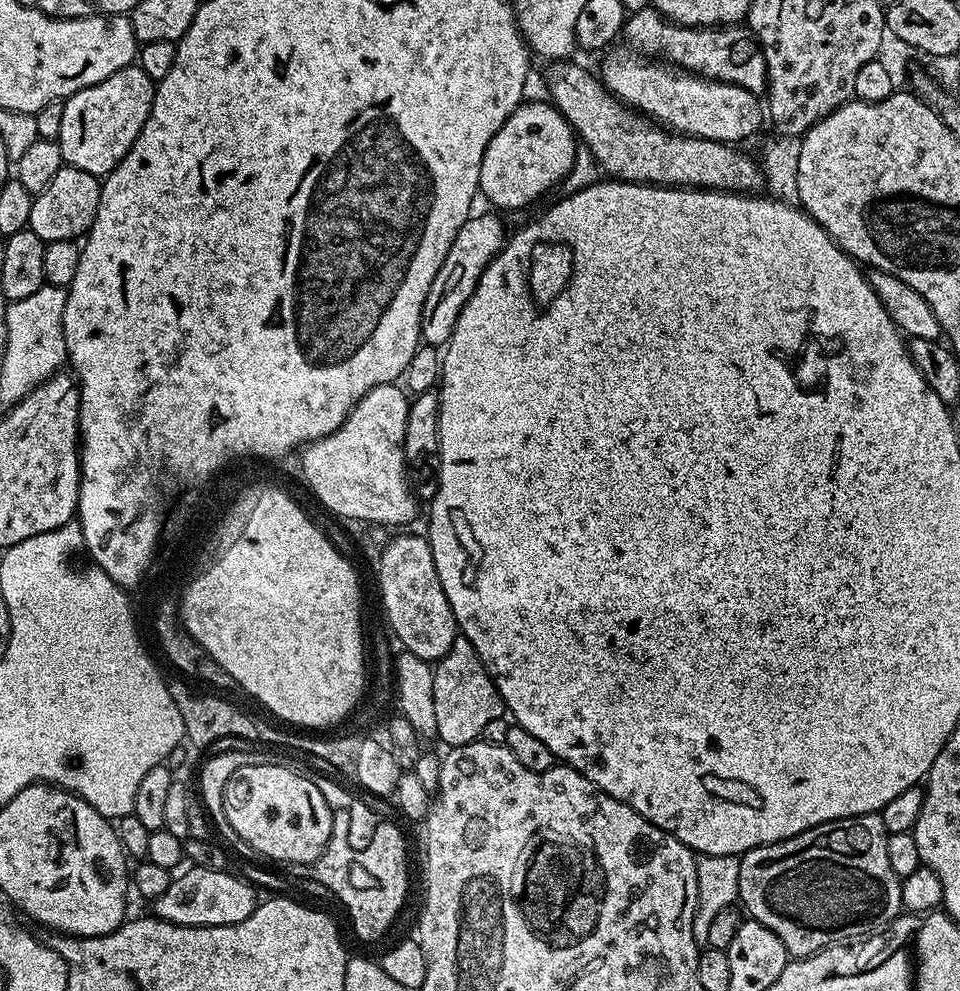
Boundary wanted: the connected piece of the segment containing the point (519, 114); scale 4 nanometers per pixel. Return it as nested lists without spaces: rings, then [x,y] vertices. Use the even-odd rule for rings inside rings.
[[[530,100],[518,105],[502,122],[482,154],[479,191],[483,199],[485,196],[500,208],[524,208],[534,203],[543,192],[566,179],[576,164],[578,137],[564,115],[551,102]]]

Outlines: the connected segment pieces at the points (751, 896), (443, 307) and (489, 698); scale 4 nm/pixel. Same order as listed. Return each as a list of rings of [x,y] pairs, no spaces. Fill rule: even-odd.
[[[867,812],[861,816],[831,820],[794,838],[750,850],[739,857],[739,903],[751,919],[778,934],[782,946],[786,946],[792,958],[812,956],[833,944],[867,938],[887,928],[902,912],[902,880],[890,870],[890,862],[886,859],[888,834],[879,812]]]
[[[473,214],[458,230],[434,282],[430,286],[430,294],[426,294],[426,302],[422,306],[420,319],[420,339],[433,346],[447,345],[454,334],[454,326],[466,306],[466,302],[474,294],[486,266],[492,261],[506,243],[504,224],[496,216],[479,216]]]
[[[457,634],[446,655],[435,661],[432,677],[436,736],[444,746],[475,744],[483,737],[488,723],[505,715],[504,699],[500,697],[496,683],[465,636]]]

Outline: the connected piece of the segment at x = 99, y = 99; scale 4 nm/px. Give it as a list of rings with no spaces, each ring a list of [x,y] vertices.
[[[129,66],[110,74],[110,78],[67,97],[64,100],[62,130],[58,141],[65,165],[78,170],[86,170],[86,174],[94,174],[101,178],[114,171],[118,162],[122,162],[122,158],[130,150],[134,138],[138,138],[138,134],[150,114],[150,106],[155,93],[154,81],[139,66]]]

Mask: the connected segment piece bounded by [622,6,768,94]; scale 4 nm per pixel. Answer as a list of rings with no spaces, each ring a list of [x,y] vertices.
[[[649,6],[625,19],[622,40],[633,53],[667,62],[694,76],[721,80],[723,84],[737,84],[757,94],[768,87],[764,51],[752,29],[747,26],[725,24],[714,28],[691,28],[667,20],[657,8]]]

